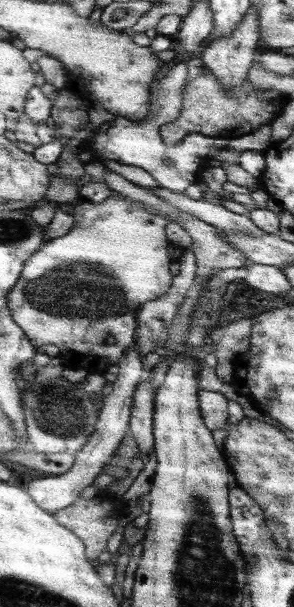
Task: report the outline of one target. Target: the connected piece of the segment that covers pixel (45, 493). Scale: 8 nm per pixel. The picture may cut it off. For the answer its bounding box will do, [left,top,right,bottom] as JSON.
[23,346,142,514]

